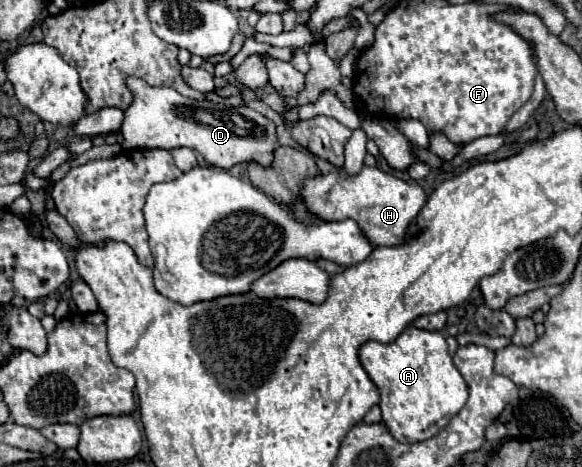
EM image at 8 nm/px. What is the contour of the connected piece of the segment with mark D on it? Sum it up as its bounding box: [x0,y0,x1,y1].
[122,78,278,168]

